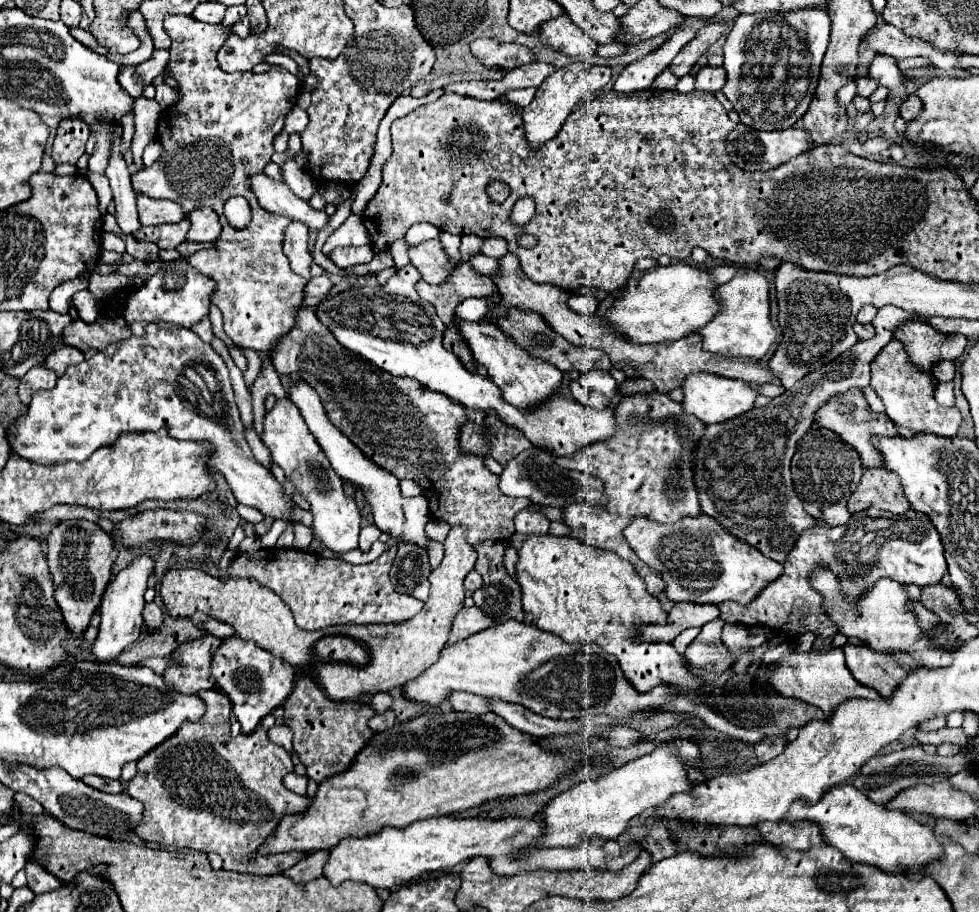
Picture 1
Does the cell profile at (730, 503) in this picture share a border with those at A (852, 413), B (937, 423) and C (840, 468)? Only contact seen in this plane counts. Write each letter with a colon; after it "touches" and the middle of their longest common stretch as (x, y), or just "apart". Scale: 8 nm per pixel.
A: touches (831, 398)
B: touches (874, 359)
C: touches (792, 479)

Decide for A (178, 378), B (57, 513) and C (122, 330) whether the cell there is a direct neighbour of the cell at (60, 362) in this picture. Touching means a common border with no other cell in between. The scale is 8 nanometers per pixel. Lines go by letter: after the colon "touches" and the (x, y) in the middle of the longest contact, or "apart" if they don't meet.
A: touches (69, 366)
B: apart
C: touches (75, 347)

